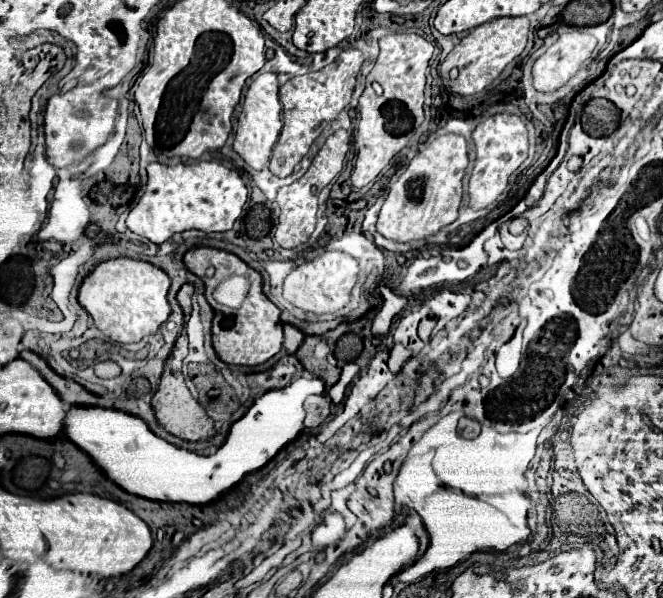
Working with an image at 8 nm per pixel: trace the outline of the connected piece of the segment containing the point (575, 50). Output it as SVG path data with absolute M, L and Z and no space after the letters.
M584 29L562 33L560 39L534 61L534 87L538 91L556 91L562 87L592 55L596 43L596 37L588 35Z

